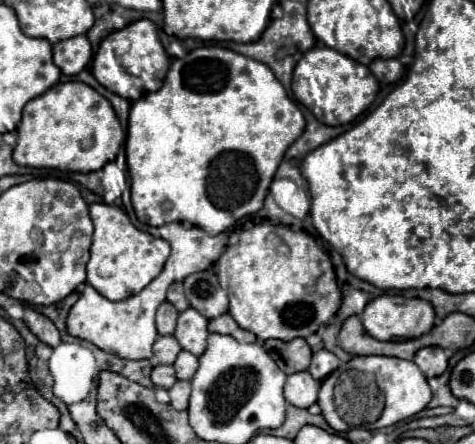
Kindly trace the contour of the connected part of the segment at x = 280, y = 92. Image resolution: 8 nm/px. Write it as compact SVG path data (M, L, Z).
M221 46L191 50L185 58L173 60L161 90L141 96L131 106L125 150L137 218L149 226L191 222L211 236L225 232L243 216L263 208L277 166L303 128L303 112L267 64Z

